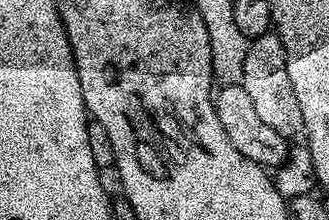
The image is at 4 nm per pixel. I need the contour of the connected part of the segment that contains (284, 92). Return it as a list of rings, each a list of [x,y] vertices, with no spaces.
[[[271,32],[253,39],[248,52],[244,56],[244,76],[241,83],[244,92],[252,99],[256,112],[268,128],[276,128],[280,136],[287,140],[303,133],[300,104],[296,104],[296,91],[292,88],[292,80],[288,80],[288,64],[286,63],[286,49],[277,33]]]

